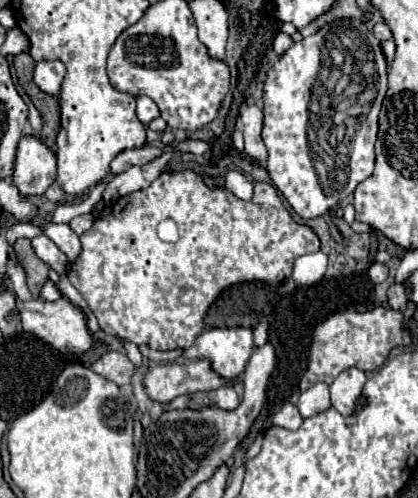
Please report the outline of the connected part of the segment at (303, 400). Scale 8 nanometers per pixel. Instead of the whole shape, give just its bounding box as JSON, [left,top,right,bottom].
[296,383,330,419]

